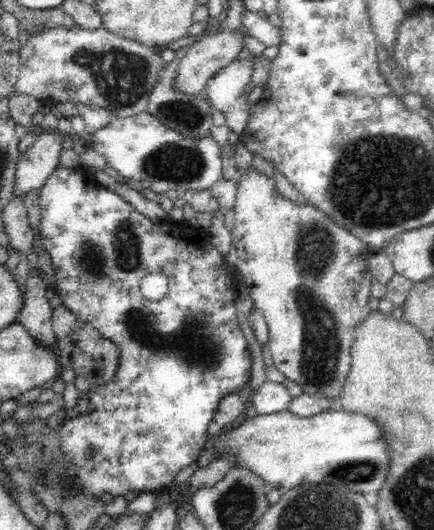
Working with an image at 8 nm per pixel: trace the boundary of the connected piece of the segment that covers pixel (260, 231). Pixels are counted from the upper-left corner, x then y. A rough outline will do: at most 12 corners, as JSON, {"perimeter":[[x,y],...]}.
{"perimeter":[[239,174],[224,256],[274,367],[340,397],[374,251]]}

